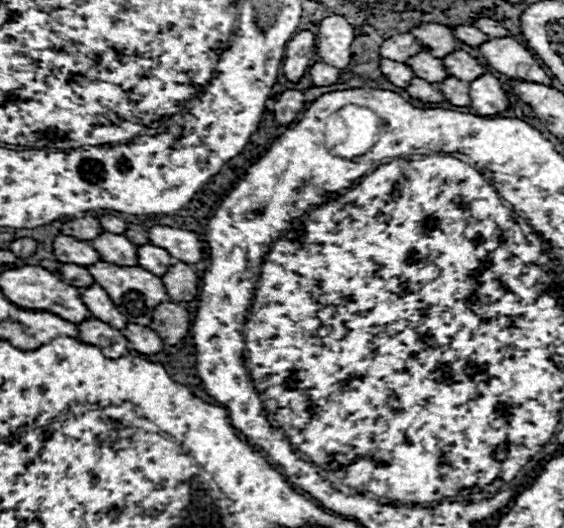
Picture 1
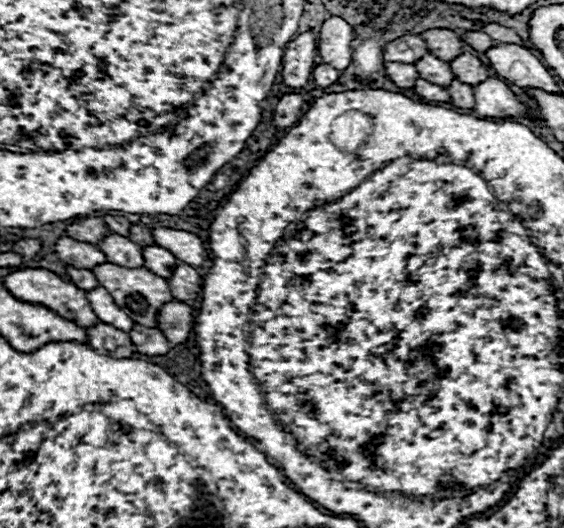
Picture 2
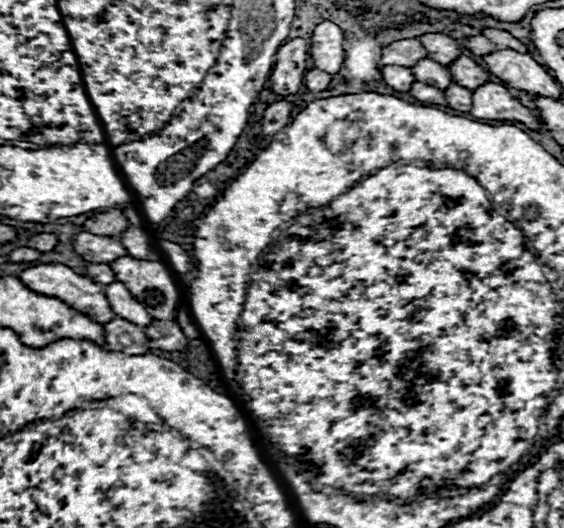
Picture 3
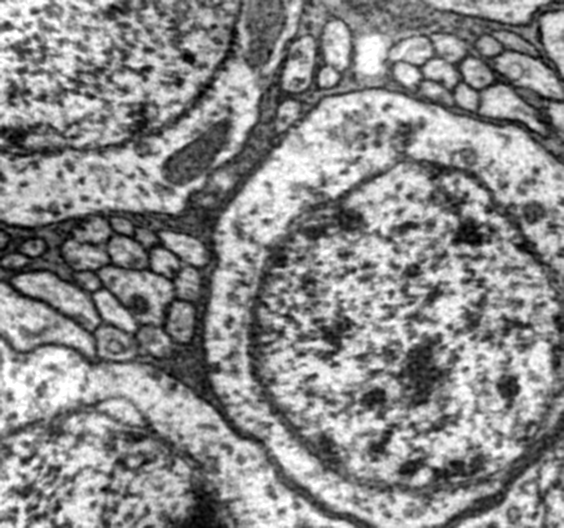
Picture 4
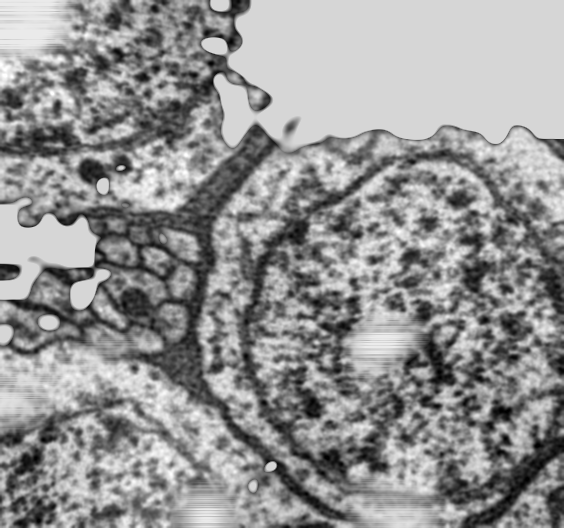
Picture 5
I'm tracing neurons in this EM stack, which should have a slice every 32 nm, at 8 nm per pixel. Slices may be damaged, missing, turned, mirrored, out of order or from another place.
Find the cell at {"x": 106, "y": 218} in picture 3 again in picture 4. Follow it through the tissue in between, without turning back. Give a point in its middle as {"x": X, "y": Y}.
{"x": 96, "y": 231}

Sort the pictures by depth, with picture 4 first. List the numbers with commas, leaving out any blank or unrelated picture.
4, 3, 2, 5, 1

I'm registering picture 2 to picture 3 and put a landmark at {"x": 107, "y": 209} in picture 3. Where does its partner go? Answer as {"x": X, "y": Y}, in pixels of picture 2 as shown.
{"x": 90, "y": 216}

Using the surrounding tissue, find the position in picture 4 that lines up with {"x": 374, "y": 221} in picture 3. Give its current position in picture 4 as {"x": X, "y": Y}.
{"x": 383, "y": 217}

